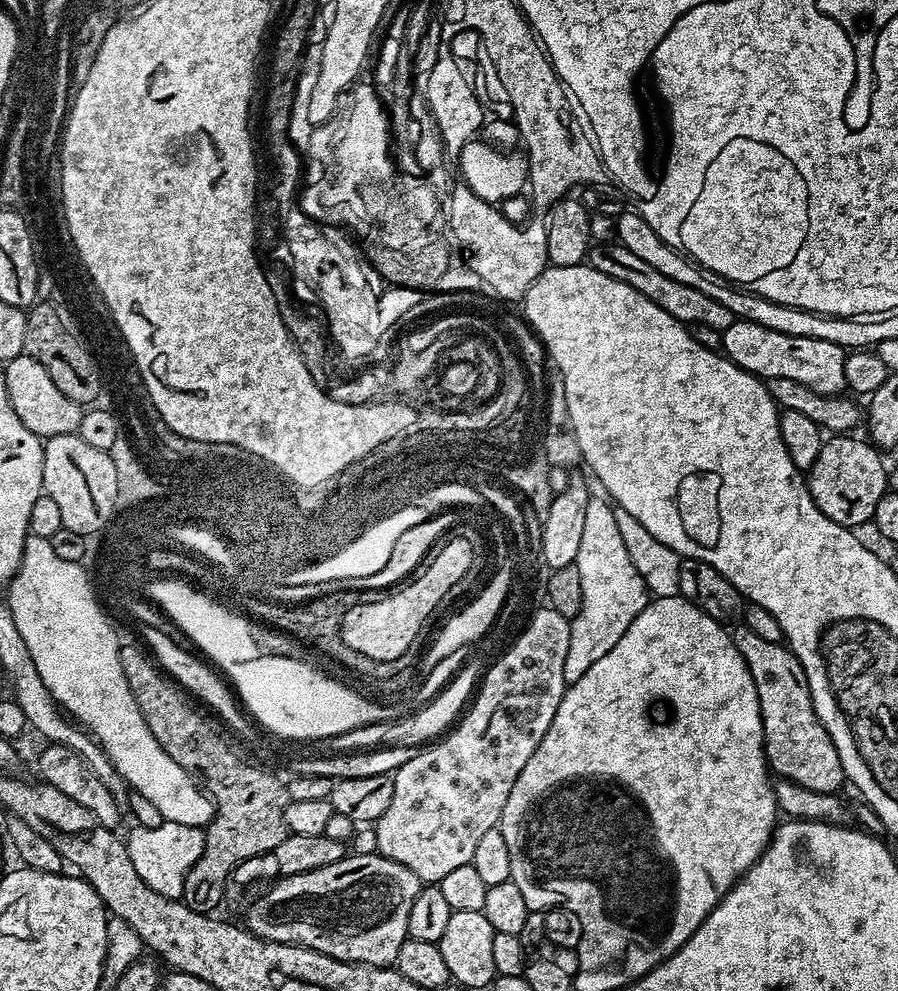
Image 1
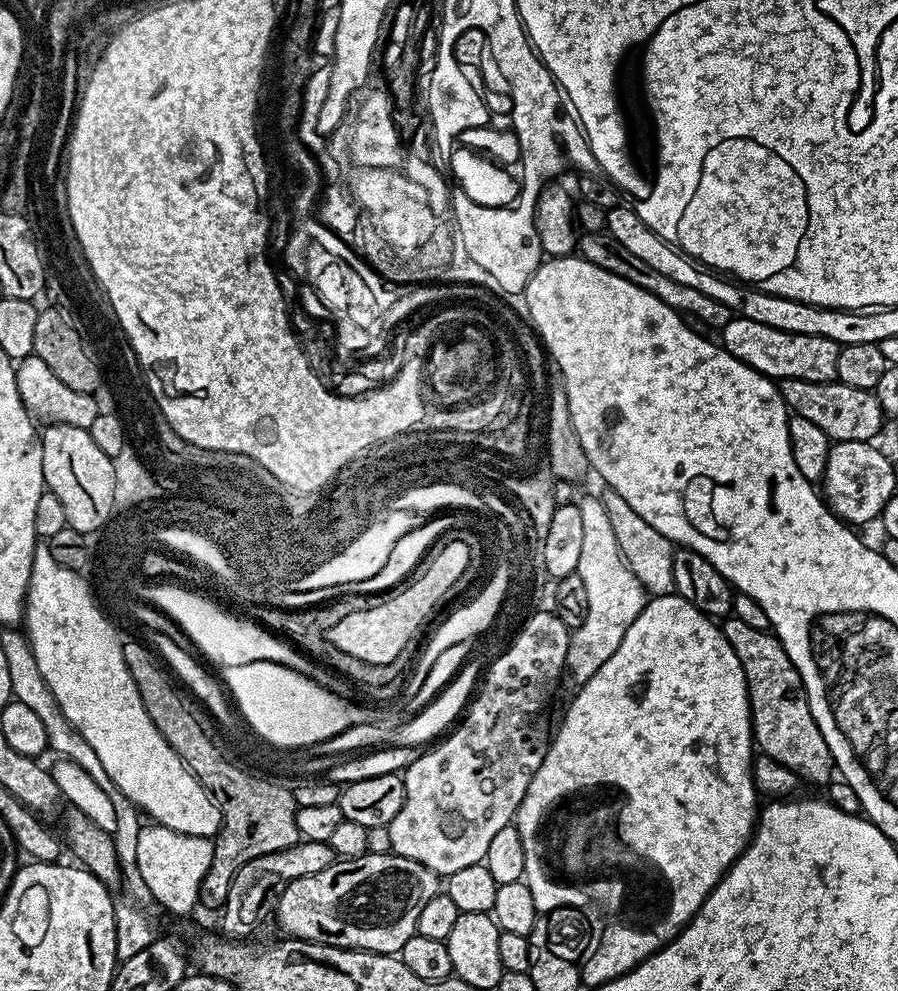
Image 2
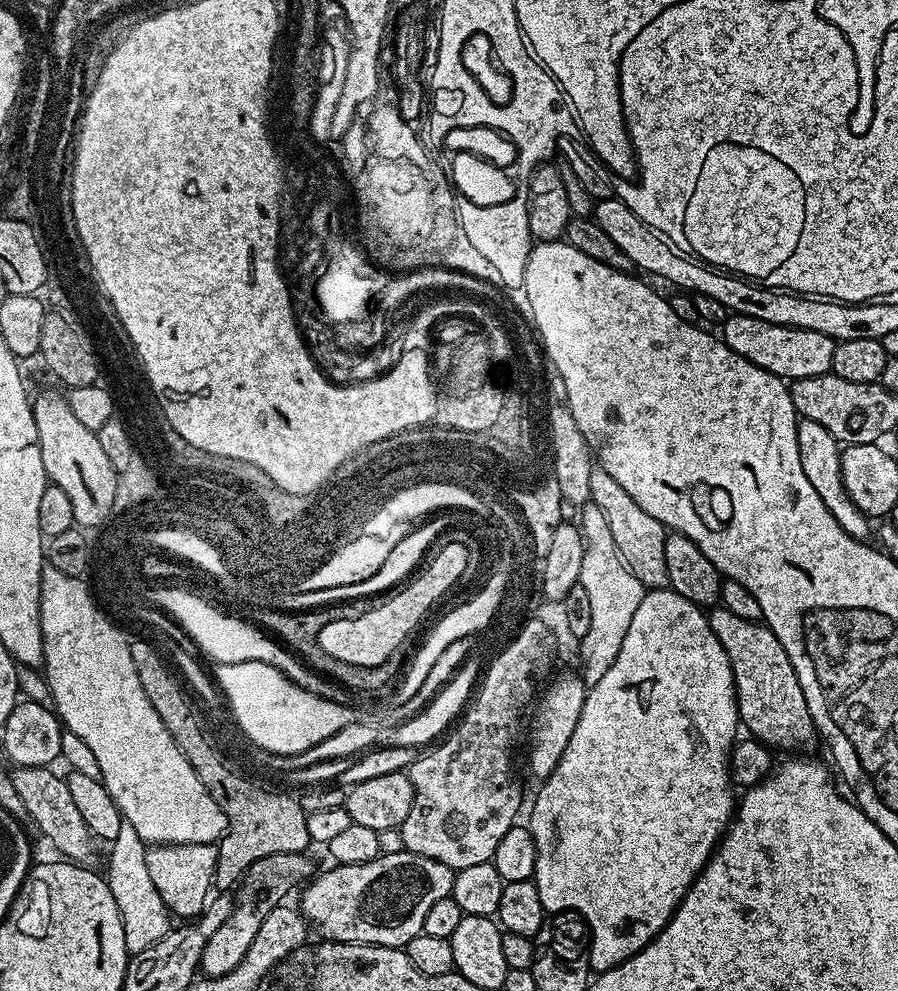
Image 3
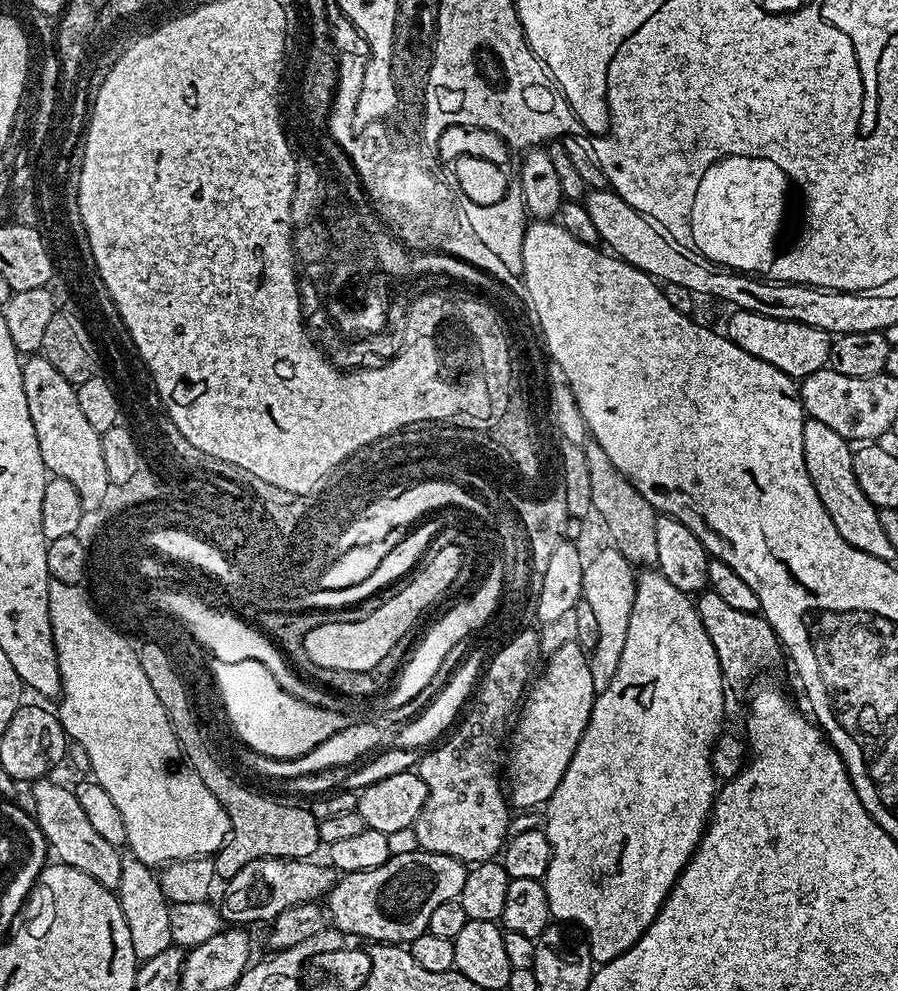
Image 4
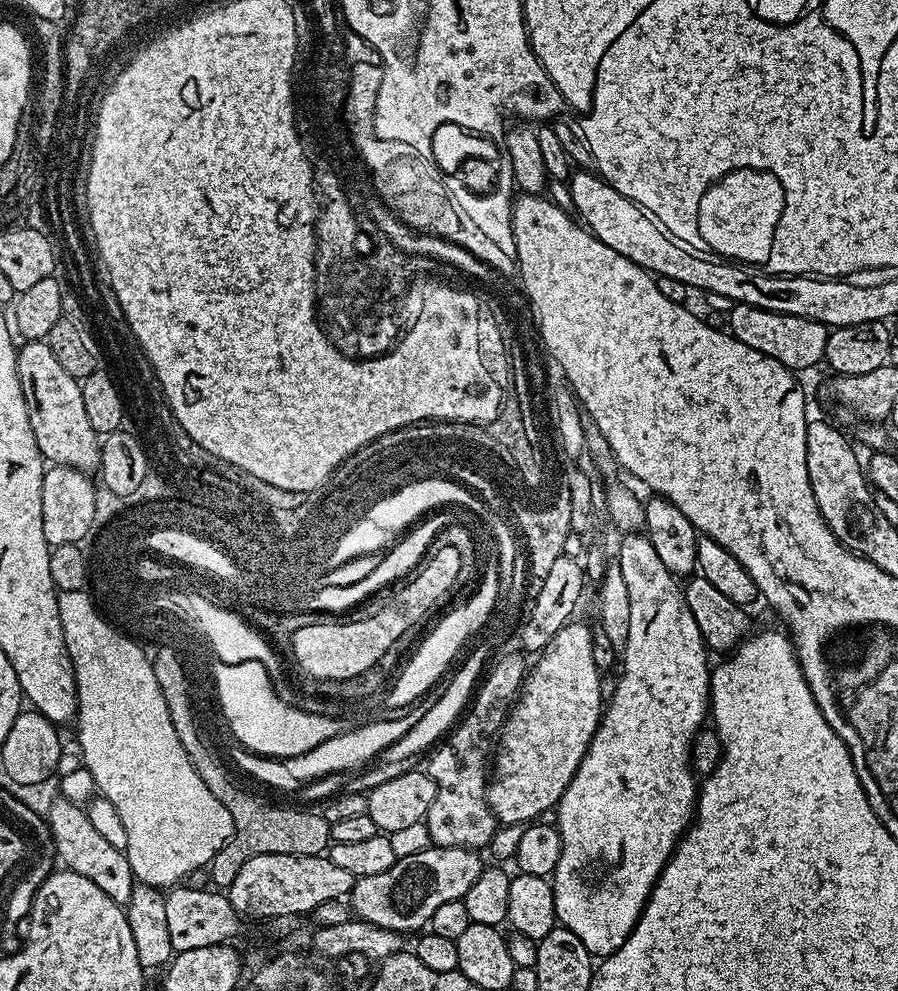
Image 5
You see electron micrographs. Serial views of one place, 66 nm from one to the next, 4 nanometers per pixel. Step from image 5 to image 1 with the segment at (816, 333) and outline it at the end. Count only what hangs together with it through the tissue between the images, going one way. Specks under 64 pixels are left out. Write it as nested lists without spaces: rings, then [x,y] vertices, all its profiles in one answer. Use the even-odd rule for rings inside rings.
[[[736,318],[722,333],[722,352],[740,368],[761,378],[794,378],[794,382],[827,396],[845,391],[845,349],[821,336],[792,336],[788,330],[767,328],[757,320]]]

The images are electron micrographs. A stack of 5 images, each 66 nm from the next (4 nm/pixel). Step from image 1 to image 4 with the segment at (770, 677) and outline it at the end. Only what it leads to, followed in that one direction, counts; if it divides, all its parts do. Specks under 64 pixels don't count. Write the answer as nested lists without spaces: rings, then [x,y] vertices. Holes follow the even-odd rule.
[[[705,590],[695,597],[698,618],[702,618],[702,626],[706,626],[706,634],[710,634],[710,642],[714,642],[714,650],[718,654],[720,669],[724,675],[724,683],[729,689],[740,692],[748,684],[748,679],[763,668],[772,668],[782,660],[782,649],[776,632],[763,615],[746,610],[734,610],[727,602],[722,602],[718,594]]]

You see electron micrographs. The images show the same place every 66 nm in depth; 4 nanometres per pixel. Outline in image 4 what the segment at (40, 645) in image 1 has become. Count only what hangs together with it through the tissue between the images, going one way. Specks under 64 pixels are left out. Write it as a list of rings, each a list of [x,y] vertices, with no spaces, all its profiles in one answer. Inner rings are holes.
[[[52,580],[48,586],[48,597],[60,671],[58,715],[61,726],[73,745],[86,750],[91,775],[100,783],[102,790],[110,794],[114,806],[118,806],[122,822],[126,822],[126,844],[132,847],[129,848],[131,855],[146,865],[163,866],[175,860],[212,856],[219,852],[232,830],[230,818],[218,798],[210,794],[202,778],[182,763],[180,743],[176,740],[162,702],[158,702],[158,694],[154,694],[142,670],[142,662],[130,658],[128,644],[123,644],[110,629],[100,624],[100,620],[96,620],[92,608],[83,604],[78,589],[66,582]]]

